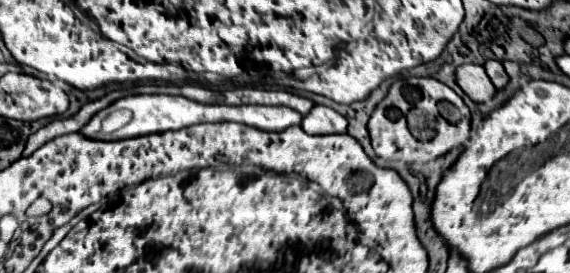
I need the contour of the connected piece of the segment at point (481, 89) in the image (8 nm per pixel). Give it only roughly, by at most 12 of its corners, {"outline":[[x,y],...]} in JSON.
{"outline":[[482,65],[456,67],[456,83],[476,103],[496,89]]}

